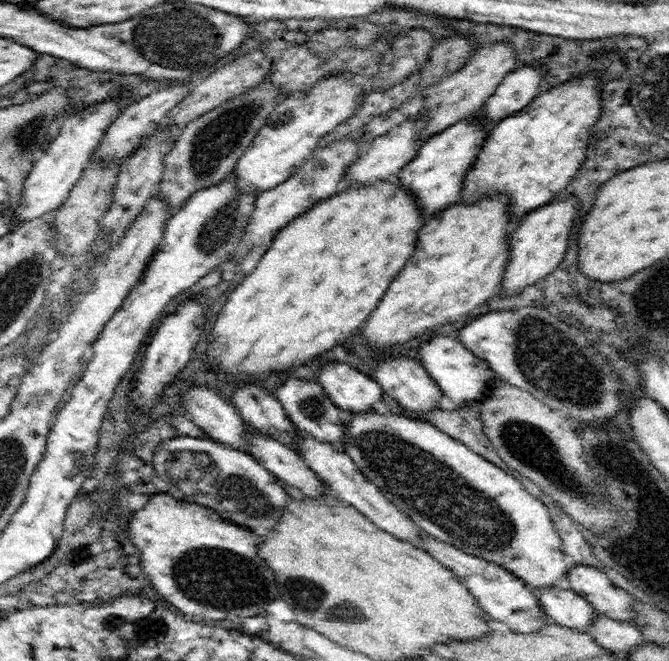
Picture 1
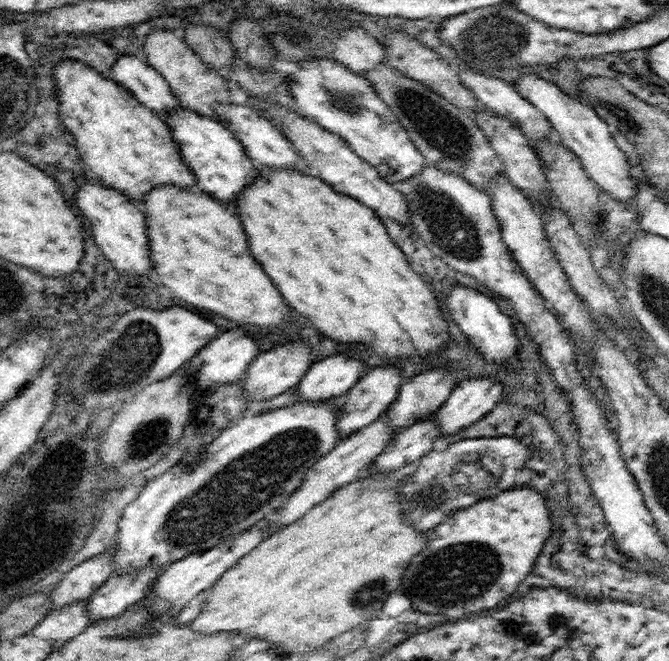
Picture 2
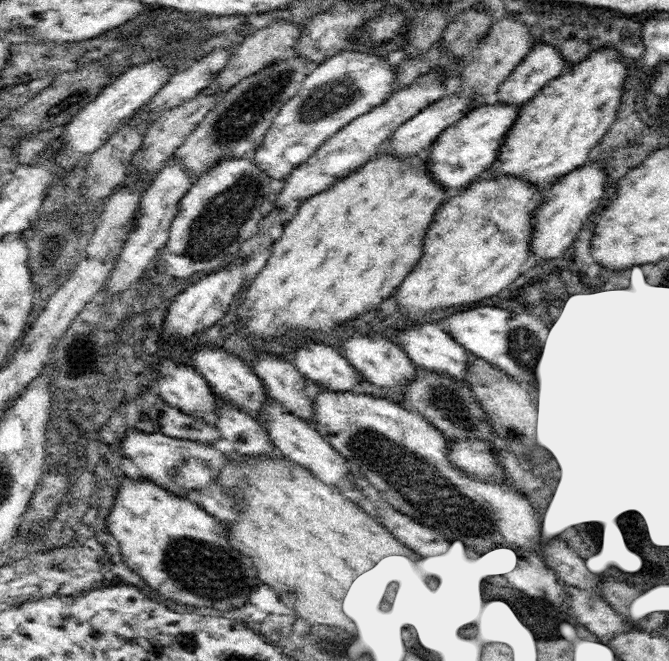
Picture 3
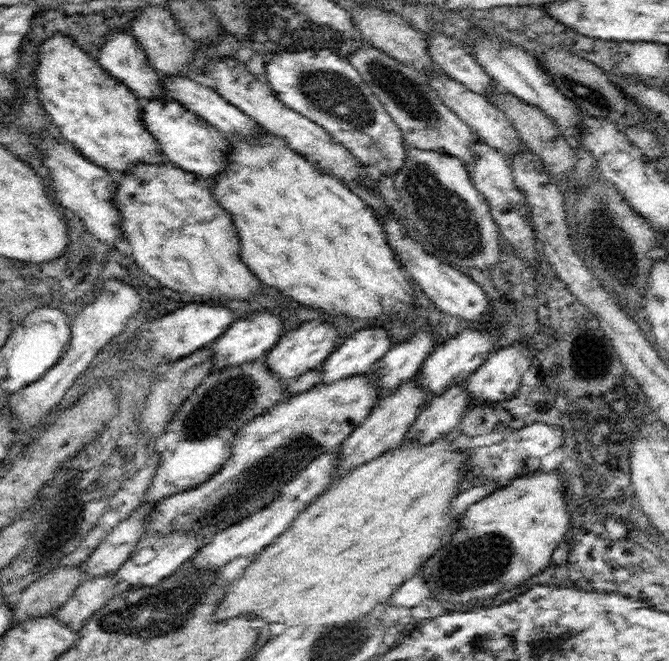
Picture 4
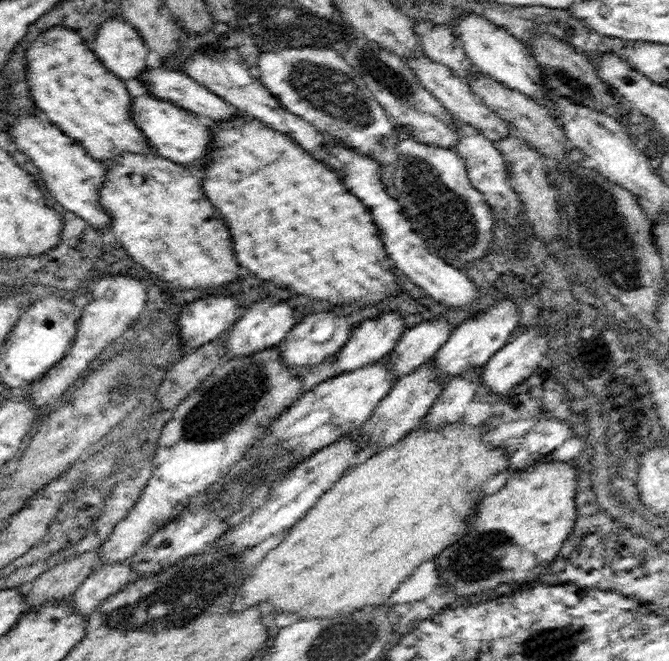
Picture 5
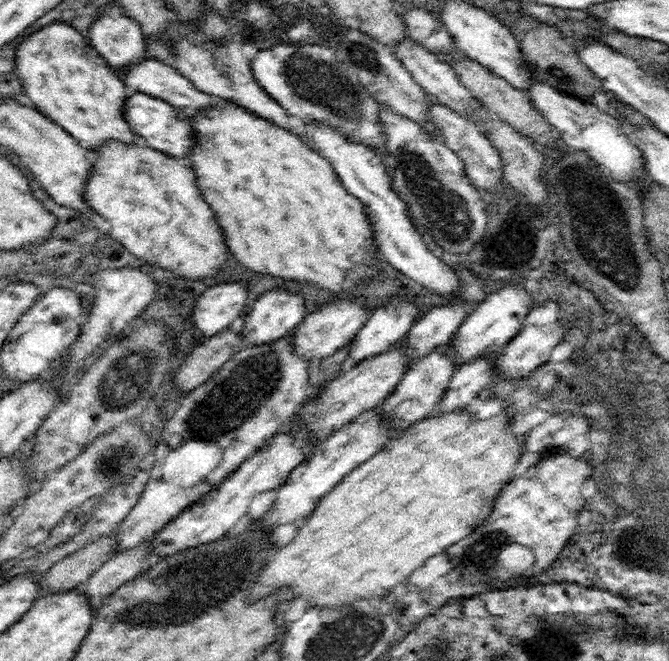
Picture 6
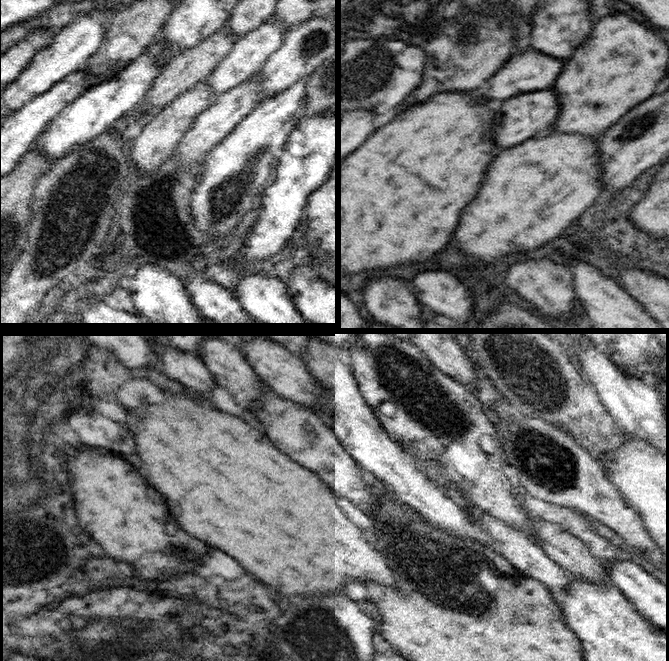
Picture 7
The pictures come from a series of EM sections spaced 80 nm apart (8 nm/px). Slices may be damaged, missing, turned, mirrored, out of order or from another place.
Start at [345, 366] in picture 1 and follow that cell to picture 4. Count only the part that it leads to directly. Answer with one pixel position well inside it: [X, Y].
[359, 353]

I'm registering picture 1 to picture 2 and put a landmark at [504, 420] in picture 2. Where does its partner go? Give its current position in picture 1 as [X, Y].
[164, 420]

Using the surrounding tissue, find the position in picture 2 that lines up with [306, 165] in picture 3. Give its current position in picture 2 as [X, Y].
[362, 165]

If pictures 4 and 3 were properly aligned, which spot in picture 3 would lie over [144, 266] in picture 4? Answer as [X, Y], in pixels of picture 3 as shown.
[524, 266]

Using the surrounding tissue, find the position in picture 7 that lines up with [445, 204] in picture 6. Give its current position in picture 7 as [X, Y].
[223, 196]

